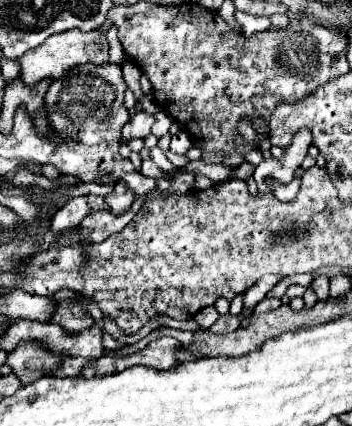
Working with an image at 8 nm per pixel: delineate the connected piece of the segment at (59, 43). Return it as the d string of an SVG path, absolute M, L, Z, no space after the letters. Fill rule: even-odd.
M69 29L63 33L57 33L53 37L47 37L47 41L43 41L39 47L29 49L21 59L21 79L27 85L35 85L45 77L63 77L63 73L67 73L67 69L75 67L75 65L83 65L83 63L93 63L93 65L103 65L109 61L109 41L105 37L103 31L91 31L91 33L83 33L79 29Z

